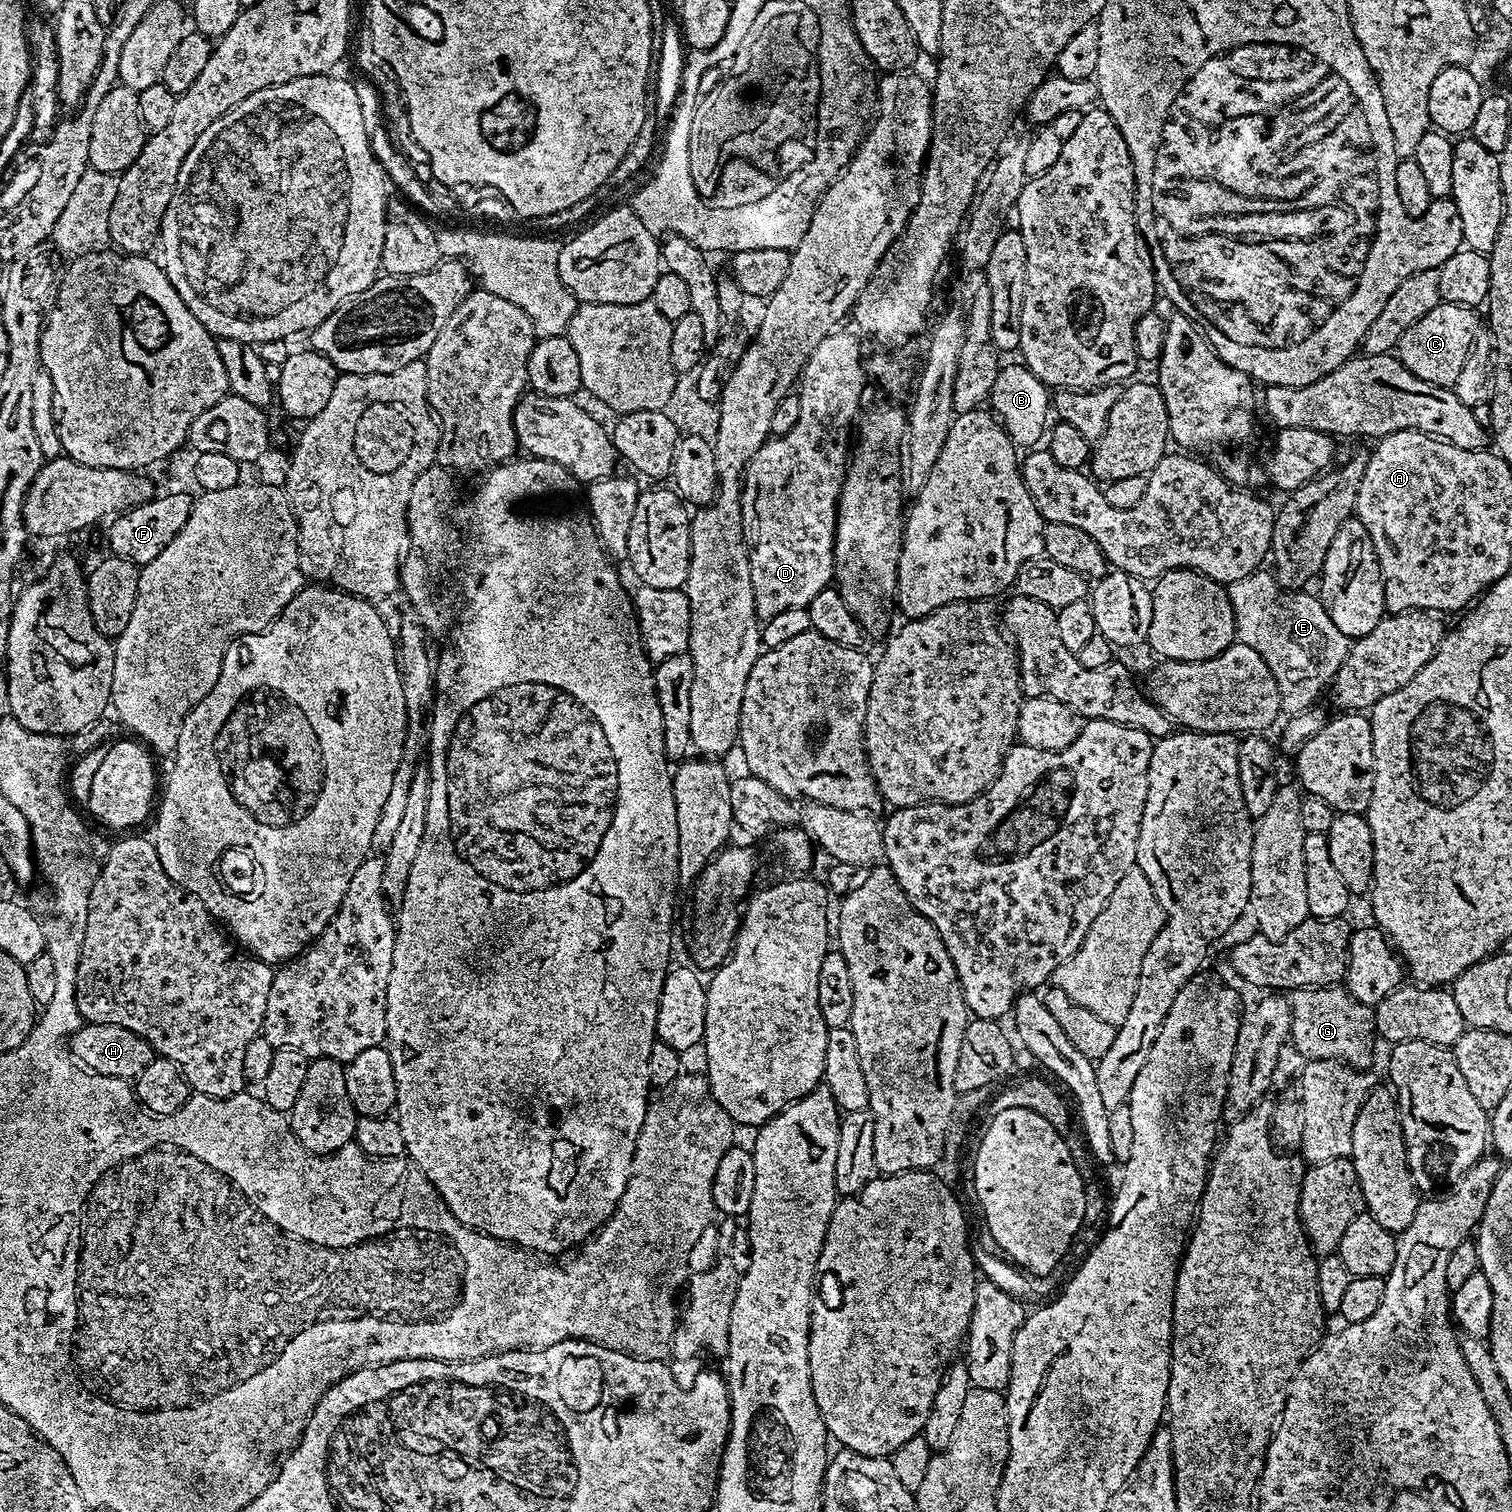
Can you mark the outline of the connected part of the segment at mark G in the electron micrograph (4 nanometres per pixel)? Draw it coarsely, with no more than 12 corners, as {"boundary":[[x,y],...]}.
{"boundary":[[1295,988],[1292,1046],[1370,1064],[1373,1009],[1347,989]]}

